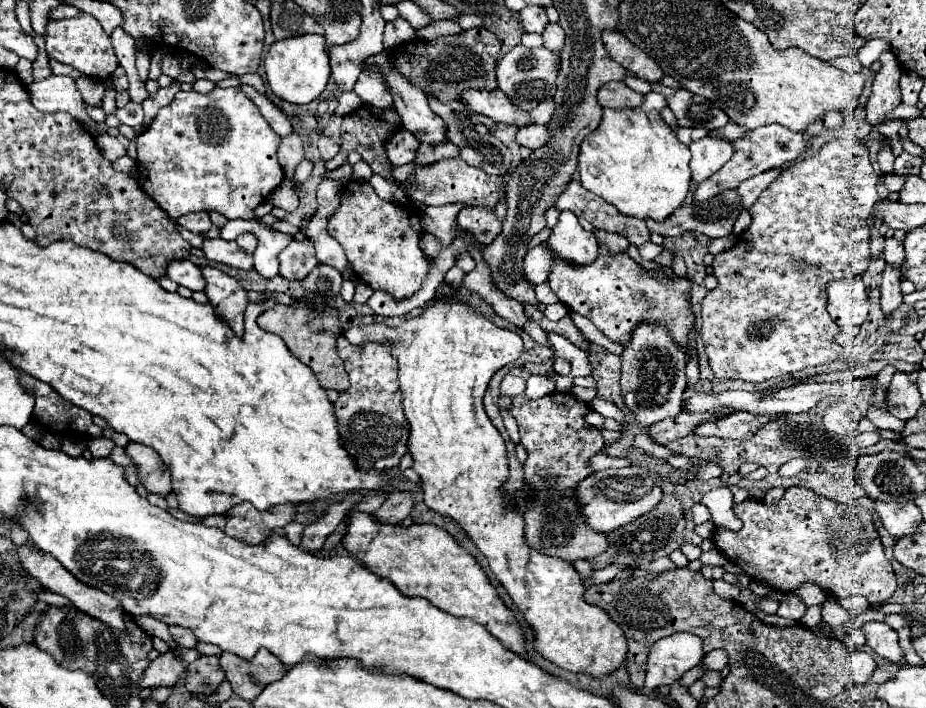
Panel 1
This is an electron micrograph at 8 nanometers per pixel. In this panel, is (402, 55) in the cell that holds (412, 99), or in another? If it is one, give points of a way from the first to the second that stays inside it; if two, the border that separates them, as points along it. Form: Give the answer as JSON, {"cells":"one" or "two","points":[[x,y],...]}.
{"cells":"two","points":[[389,52],[390,63],[395,65],[395,68],[410,82],[410,85],[416,86],[425,93]]}

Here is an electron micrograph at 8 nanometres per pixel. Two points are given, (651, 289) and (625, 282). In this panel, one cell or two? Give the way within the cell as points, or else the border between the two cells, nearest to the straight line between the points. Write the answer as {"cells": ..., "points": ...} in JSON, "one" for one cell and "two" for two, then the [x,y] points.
{"cells":"one","points":[[638,285]]}

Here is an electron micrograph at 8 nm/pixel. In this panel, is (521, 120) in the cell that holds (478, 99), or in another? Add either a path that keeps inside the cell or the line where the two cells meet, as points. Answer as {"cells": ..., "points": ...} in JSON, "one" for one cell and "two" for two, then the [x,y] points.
{"cells":"one","points":[[493,112]]}

